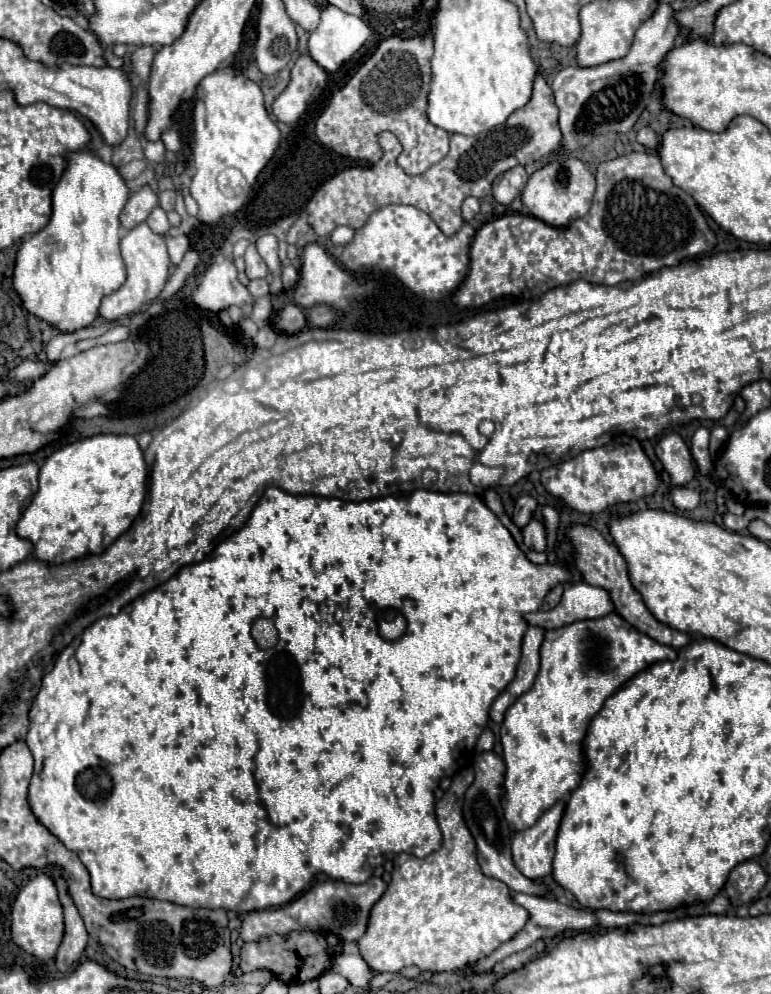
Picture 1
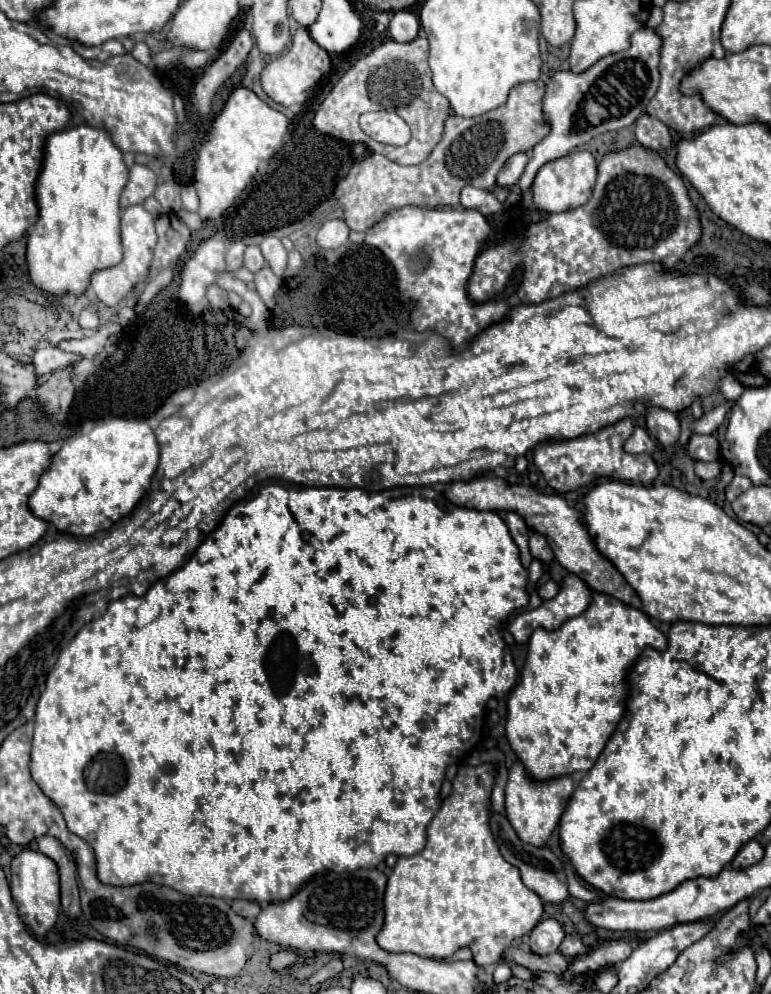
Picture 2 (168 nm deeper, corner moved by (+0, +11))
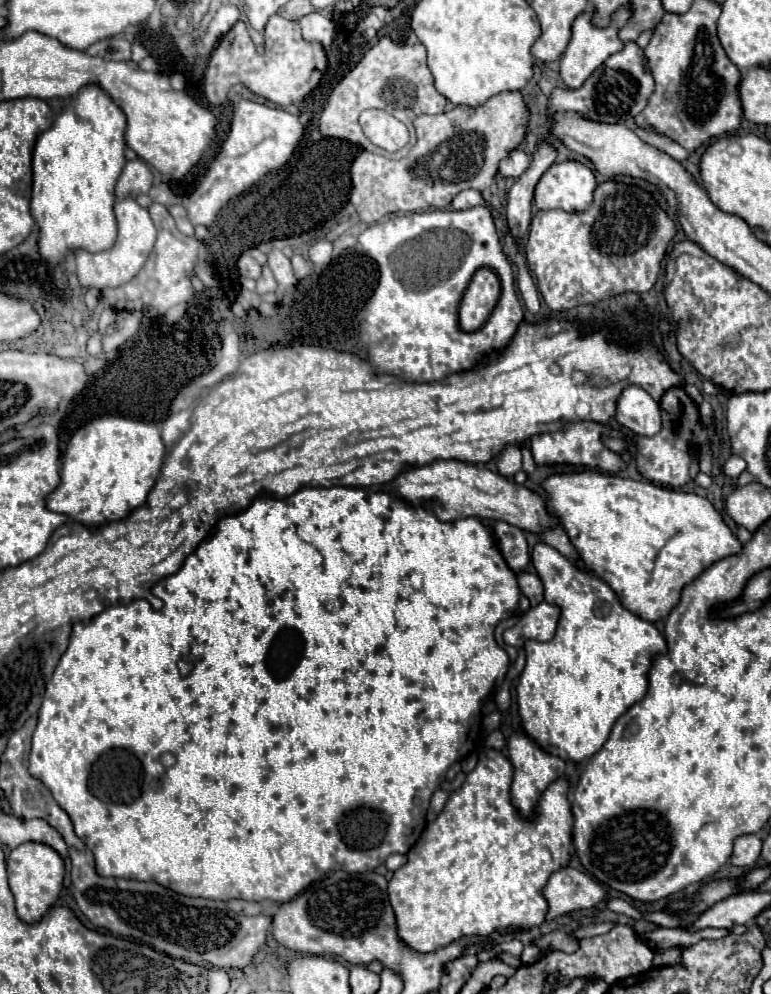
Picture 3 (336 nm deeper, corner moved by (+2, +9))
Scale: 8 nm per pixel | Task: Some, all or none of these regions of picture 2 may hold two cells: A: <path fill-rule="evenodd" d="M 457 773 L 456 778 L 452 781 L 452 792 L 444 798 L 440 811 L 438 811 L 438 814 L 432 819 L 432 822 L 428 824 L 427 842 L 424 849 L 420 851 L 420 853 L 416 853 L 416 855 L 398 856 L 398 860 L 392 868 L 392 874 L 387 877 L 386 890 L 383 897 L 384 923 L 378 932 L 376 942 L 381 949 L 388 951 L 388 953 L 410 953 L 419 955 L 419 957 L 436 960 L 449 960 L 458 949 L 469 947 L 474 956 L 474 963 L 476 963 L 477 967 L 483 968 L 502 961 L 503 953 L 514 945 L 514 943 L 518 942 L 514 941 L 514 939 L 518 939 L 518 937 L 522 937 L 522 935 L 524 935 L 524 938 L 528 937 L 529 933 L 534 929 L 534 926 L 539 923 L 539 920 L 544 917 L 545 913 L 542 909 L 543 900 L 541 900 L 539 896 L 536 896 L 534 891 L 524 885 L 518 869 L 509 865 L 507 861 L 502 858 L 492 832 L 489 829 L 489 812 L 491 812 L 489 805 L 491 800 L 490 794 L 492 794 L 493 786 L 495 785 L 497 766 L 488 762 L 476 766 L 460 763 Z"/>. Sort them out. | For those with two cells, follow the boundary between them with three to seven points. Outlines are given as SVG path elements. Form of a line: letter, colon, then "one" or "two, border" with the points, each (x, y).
A: one

